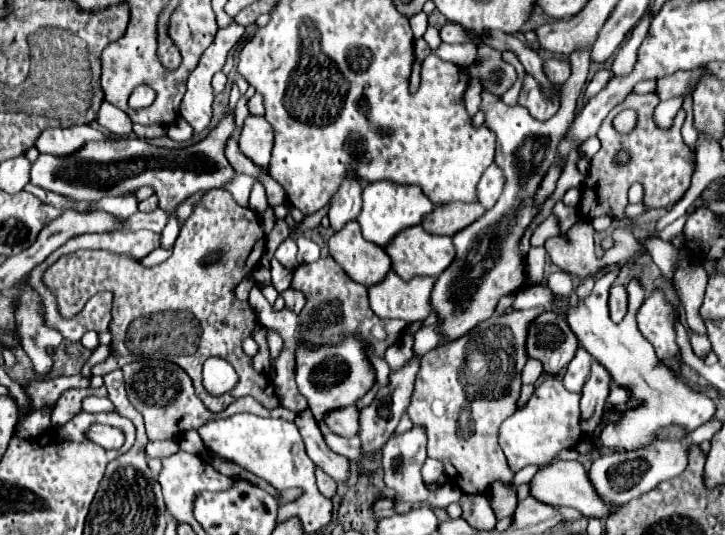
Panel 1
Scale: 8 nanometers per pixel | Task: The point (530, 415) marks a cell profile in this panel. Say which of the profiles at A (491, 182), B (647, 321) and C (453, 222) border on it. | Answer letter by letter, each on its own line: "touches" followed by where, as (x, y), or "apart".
A: apart
B: apart
C: apart

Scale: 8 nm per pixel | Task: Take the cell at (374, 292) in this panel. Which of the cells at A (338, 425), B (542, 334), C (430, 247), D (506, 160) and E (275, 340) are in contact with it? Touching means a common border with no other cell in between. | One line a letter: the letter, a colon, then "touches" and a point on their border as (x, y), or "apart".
A: apart
B: apart
C: touches (412, 276)
D: touches (430, 295)
E: apart

